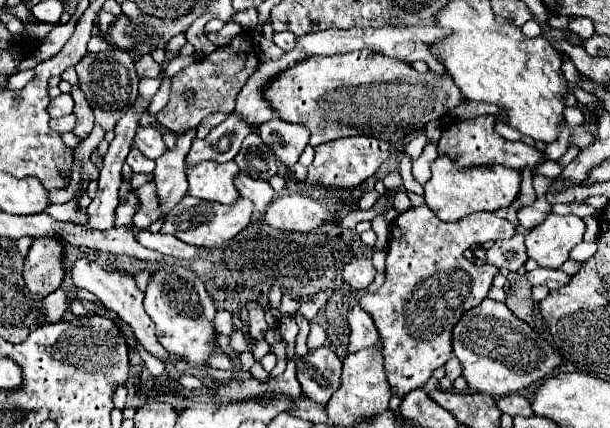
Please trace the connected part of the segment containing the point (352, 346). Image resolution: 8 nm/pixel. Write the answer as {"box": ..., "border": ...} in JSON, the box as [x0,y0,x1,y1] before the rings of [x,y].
{"box":[348,305,378,353],"border":[[[354,305],[350,309],[348,327],[350,327],[348,353],[354,353],[358,349],[372,347],[378,343],[378,329],[374,327],[374,319],[370,319],[370,313],[362,311],[360,305]]]}

